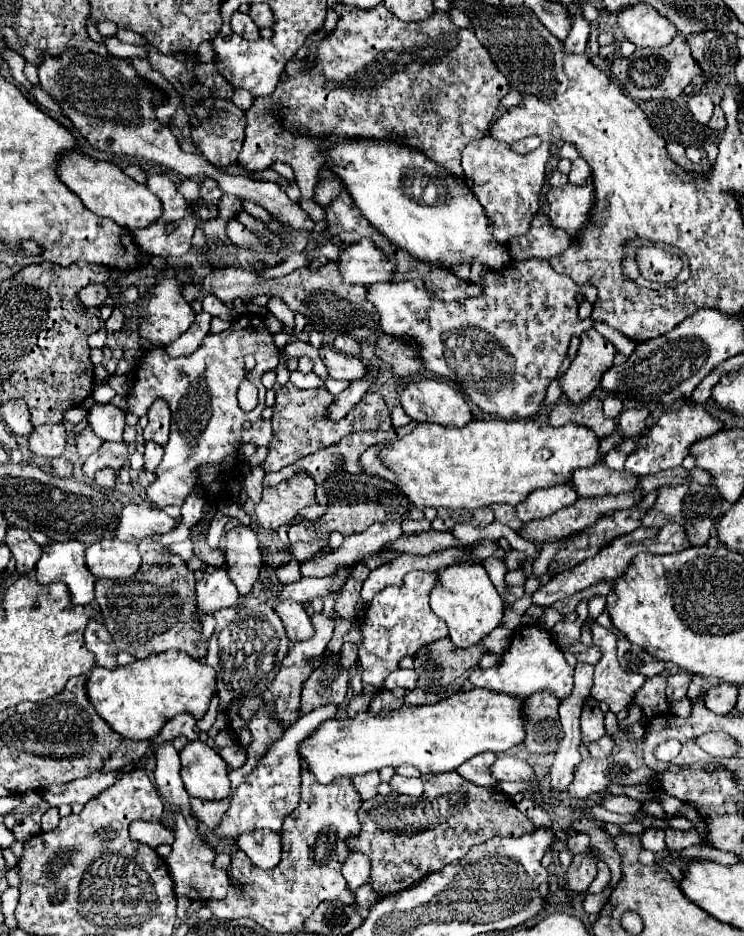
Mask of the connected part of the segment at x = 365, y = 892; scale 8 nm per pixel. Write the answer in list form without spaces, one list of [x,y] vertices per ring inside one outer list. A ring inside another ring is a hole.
[[[365,884],[359,892],[355,892],[355,904],[357,904],[361,910],[369,910],[375,902],[377,902],[377,894],[371,892],[369,884]]]

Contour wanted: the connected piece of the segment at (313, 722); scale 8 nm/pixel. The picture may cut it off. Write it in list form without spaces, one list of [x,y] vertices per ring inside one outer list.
[[[325,704],[321,708],[311,710],[309,714],[303,714],[291,728],[285,730],[285,734],[267,750],[267,754],[257,762],[253,772],[241,782],[231,796],[231,804],[237,804],[237,816],[239,816],[239,834],[245,834],[249,830],[273,830],[279,832],[283,826],[285,816],[289,816],[301,798],[301,778],[299,778],[299,742],[305,736],[311,736],[315,728],[319,728],[321,722],[331,720],[337,716],[335,704]]]

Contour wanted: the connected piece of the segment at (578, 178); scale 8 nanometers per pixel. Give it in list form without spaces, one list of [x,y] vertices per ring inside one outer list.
[[[575,158],[571,164],[573,164],[573,168],[571,168],[571,172],[569,172],[569,184],[575,184],[575,186],[587,184],[587,180],[589,180],[589,176],[591,176],[589,164],[587,164],[585,160],[579,160],[579,158]]]

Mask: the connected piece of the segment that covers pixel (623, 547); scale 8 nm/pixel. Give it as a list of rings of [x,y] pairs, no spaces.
[[[665,524],[663,528],[639,528],[627,536],[621,536],[619,540],[613,540],[607,548],[603,548],[603,552],[599,552],[597,556],[585,560],[579,564],[579,568],[573,568],[571,572],[563,572],[563,576],[555,576],[551,578],[551,582],[547,586],[539,586],[539,590],[533,594],[533,604],[539,606],[551,606],[557,600],[563,600],[579,590],[593,586],[601,580],[605,582],[613,582],[617,580],[617,576],[621,576],[625,572],[625,568],[629,566],[631,558],[639,552],[651,552],[651,554],[671,554],[671,552],[681,552],[685,548],[689,548],[691,542],[687,538],[687,530],[679,524]]]

